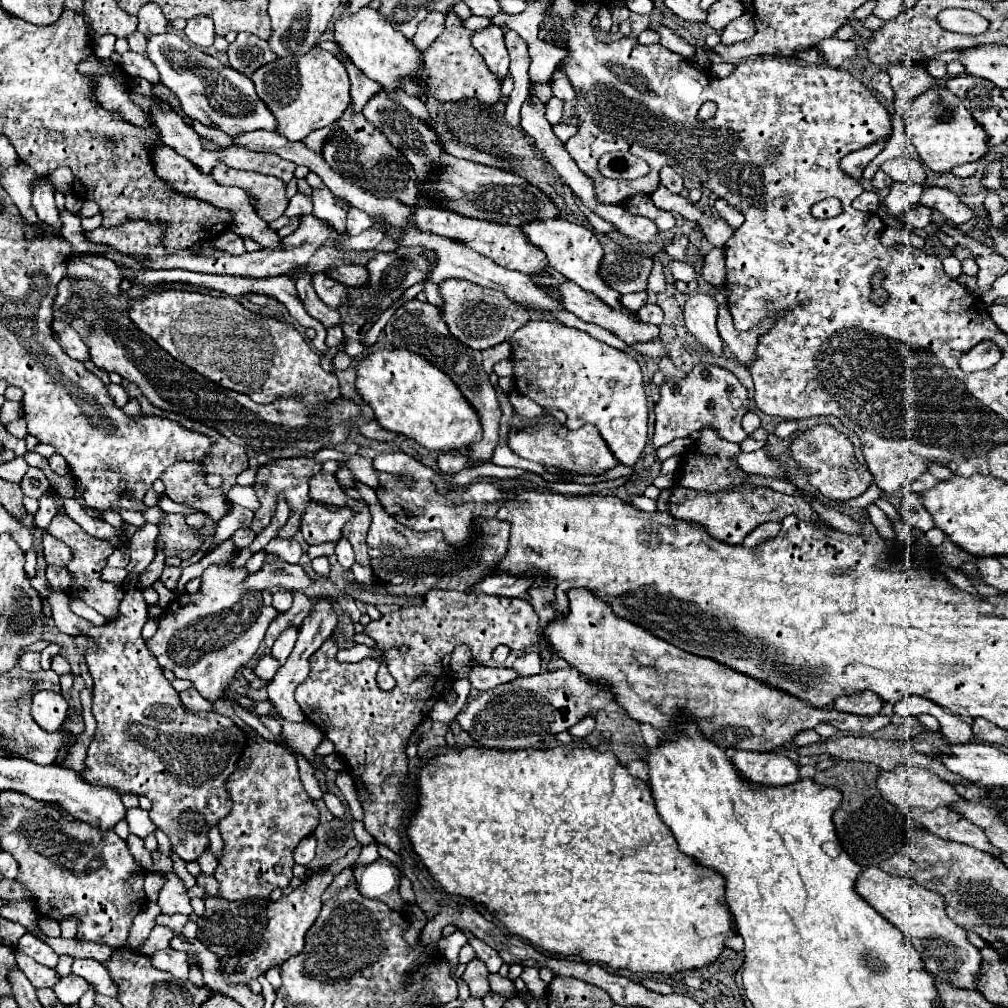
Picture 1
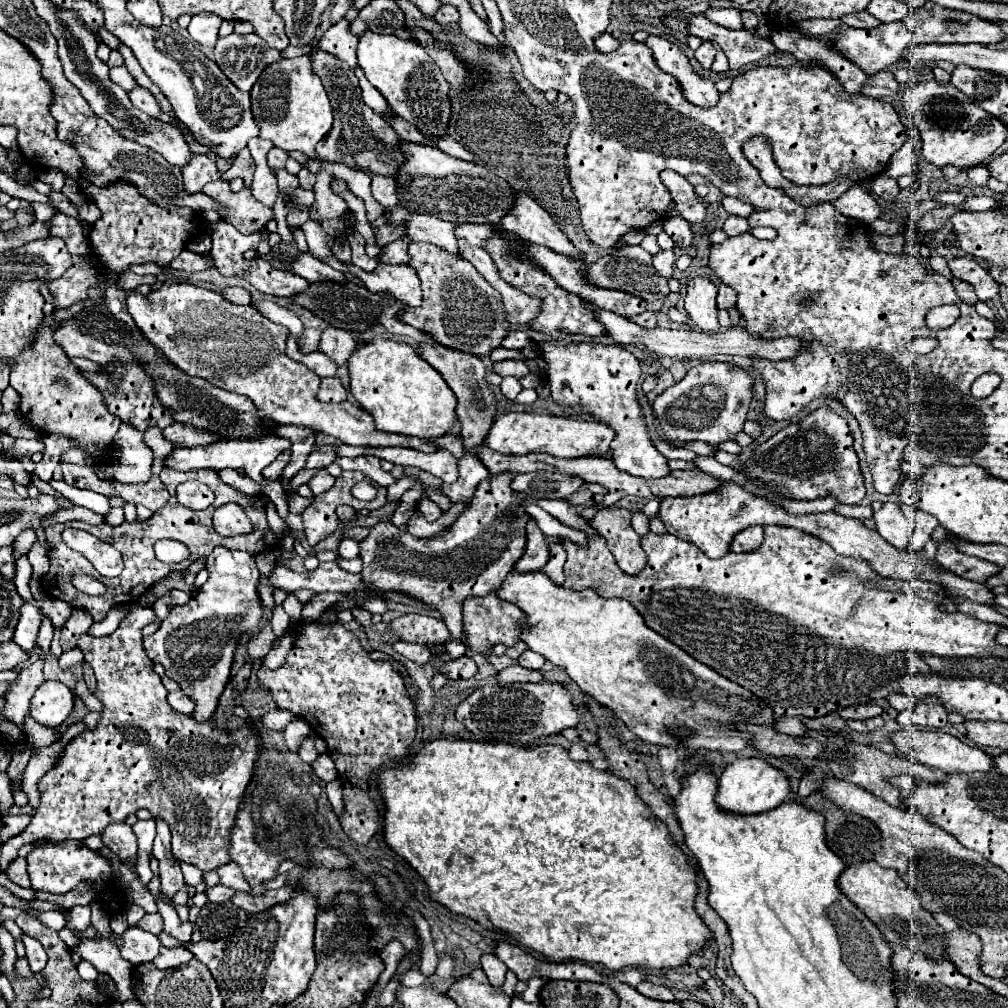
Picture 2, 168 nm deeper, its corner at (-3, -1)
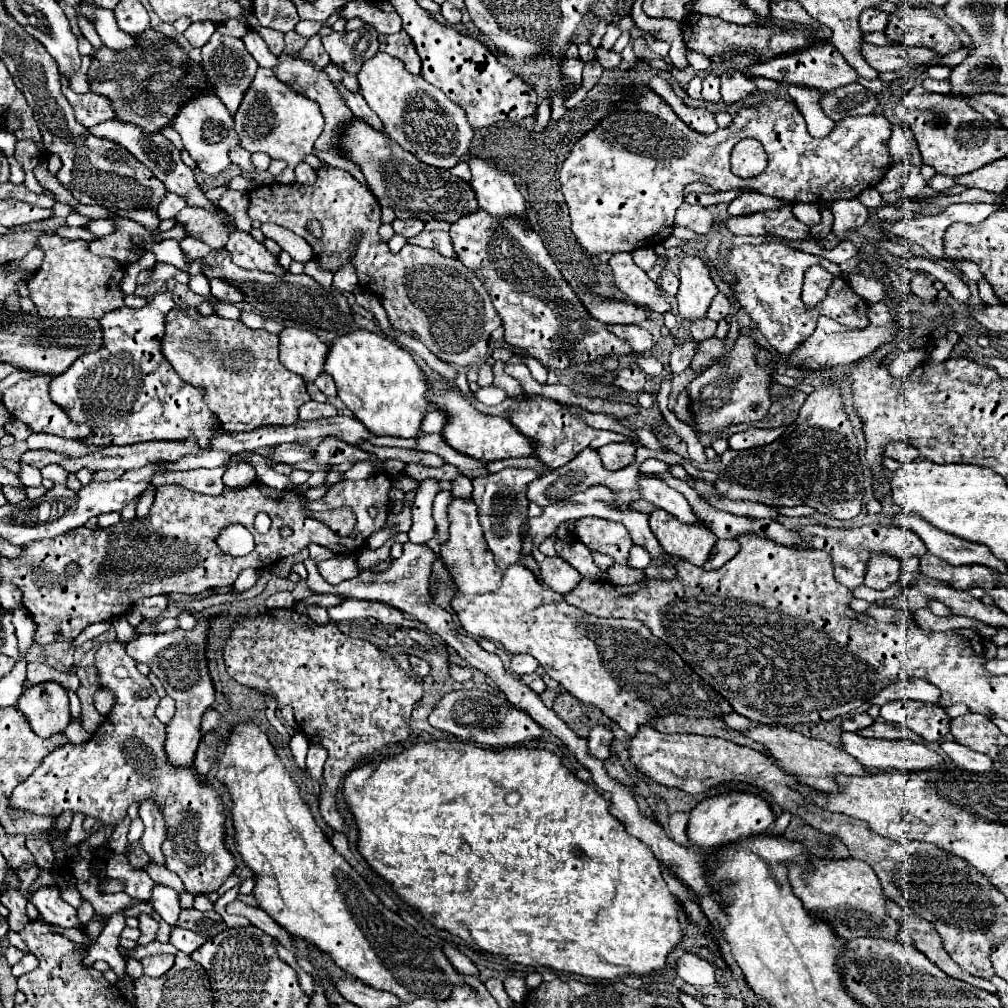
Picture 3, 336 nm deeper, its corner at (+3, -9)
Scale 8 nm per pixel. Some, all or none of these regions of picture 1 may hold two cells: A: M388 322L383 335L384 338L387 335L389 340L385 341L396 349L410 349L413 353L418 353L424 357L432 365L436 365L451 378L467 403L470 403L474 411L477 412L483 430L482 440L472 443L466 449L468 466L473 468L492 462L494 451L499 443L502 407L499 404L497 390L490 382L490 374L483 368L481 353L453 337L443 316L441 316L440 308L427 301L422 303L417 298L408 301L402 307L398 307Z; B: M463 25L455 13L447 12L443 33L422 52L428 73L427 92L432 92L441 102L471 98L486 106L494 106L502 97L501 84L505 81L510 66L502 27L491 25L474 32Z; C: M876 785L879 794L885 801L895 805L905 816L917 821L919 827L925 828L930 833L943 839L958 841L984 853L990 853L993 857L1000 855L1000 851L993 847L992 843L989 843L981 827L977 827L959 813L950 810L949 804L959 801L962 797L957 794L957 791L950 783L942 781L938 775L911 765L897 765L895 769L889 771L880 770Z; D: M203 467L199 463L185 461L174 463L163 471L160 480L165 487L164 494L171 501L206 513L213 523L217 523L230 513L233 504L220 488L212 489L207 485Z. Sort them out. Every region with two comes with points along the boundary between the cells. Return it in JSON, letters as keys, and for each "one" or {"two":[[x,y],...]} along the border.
{"A":"one","B":{"two":[[473,31],[471,36],[472,46],[480,55],[484,64],[501,82]]},"C":"one","D":"one"}

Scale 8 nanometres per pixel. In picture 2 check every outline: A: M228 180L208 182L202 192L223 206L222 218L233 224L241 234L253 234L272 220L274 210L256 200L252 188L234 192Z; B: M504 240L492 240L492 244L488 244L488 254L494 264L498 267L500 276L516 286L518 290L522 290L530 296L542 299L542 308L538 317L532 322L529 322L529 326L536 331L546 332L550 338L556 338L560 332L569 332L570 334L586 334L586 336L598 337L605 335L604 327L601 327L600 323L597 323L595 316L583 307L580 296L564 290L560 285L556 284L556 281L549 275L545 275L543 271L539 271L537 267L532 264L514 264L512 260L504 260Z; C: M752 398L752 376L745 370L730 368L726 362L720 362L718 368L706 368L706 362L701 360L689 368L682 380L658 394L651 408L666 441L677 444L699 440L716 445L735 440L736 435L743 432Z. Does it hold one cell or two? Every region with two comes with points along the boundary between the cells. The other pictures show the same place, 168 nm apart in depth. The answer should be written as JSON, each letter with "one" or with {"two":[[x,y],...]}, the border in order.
{"A":"one","B":"one","C":"one"}

